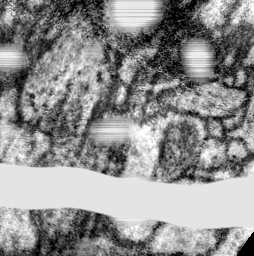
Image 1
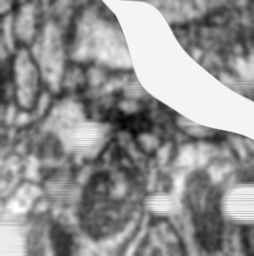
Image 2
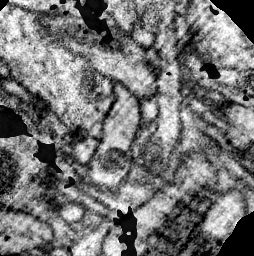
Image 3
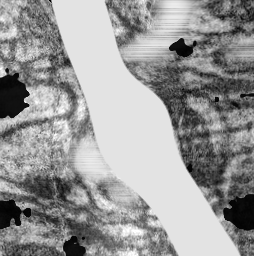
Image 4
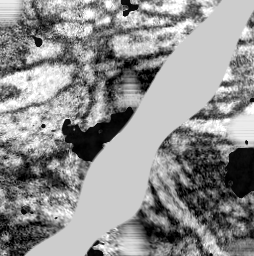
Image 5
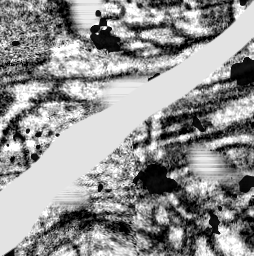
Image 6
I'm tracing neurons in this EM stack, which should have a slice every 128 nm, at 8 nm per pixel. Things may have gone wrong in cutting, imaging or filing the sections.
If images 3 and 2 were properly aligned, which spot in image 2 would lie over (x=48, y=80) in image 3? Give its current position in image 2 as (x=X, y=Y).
(x=127, y=204)

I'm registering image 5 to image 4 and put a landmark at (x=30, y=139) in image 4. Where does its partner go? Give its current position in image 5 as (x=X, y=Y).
(x=60, y=102)

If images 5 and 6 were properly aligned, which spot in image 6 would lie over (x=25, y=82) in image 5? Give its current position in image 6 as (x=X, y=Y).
(x=35, y=83)

